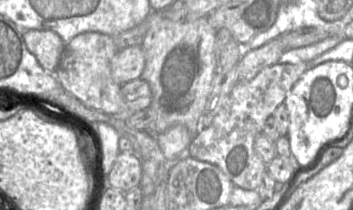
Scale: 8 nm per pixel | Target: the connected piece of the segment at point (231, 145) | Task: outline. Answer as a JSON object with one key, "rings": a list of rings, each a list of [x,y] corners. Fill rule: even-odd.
{"rings":[[[306,62],[276,63],[263,68],[253,79],[239,81],[212,123],[192,139],[189,155],[200,161],[218,166],[234,183],[247,190],[256,190],[261,184],[267,164],[254,149],[256,137],[275,109],[284,103],[288,92],[300,76],[309,70]]]}

